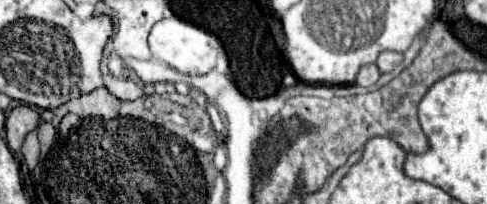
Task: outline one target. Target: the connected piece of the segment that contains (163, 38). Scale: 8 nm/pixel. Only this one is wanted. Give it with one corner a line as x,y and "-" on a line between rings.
168,17
168,19
158,21
150,31
148,45
156,57
160,57
166,65
184,73
185,76
205,75
214,68
218,68
219,72
228,73
231,77
229,59
223,45
218,41
218,37
208,33
208,30
198,27
198,25
192,25
192,23
186,23
178,17

